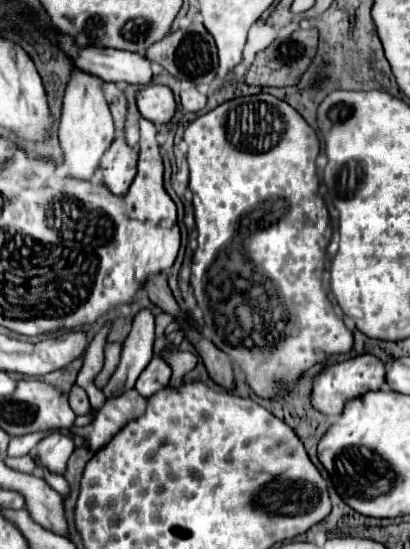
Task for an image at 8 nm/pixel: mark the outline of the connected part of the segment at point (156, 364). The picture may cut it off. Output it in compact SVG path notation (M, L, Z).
M154 356L154 358L150 360L150 364L142 370L142 374L140 374L138 382L136 382L136 390L138 390L142 396L150 398L150 396L156 394L160 388L168 386L170 376L172 376L170 366L168 366L162 358Z

